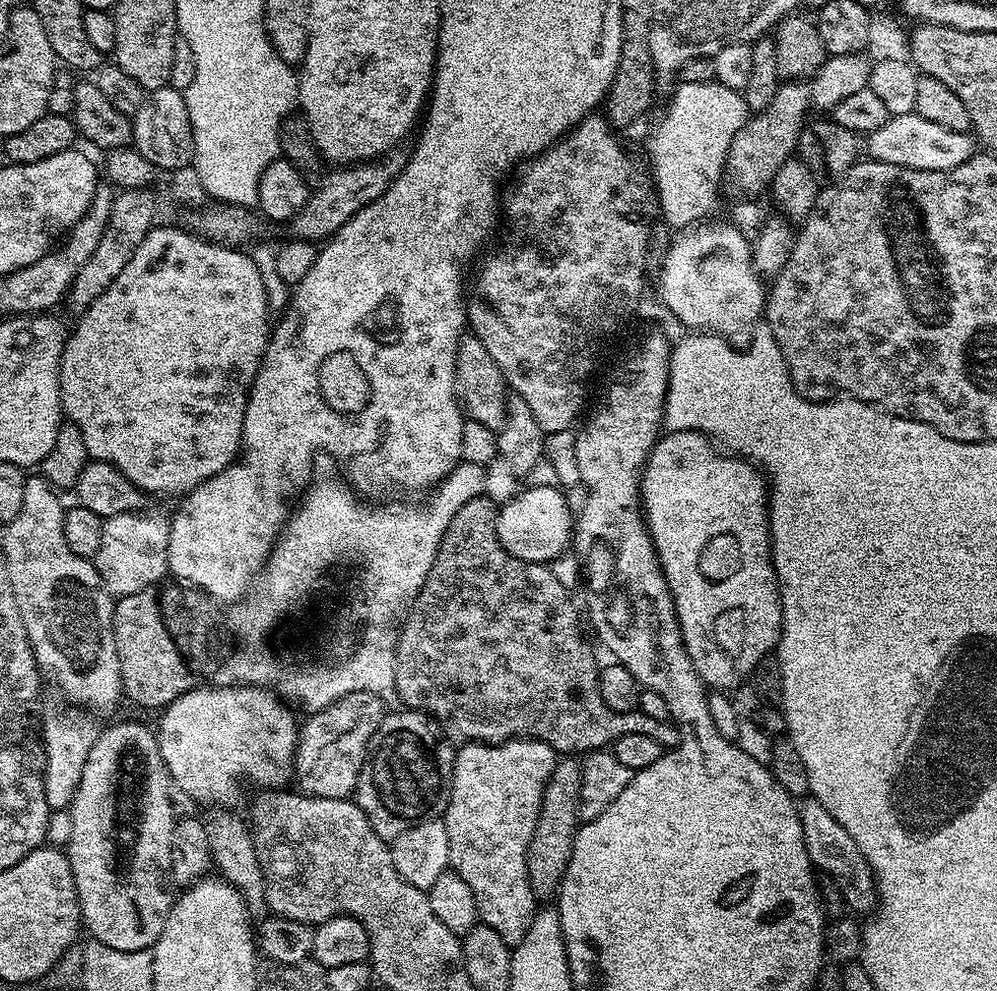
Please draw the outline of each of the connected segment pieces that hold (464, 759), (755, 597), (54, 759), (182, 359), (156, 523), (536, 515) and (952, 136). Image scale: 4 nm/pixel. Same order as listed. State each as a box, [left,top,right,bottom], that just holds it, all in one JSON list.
[[442,738,558,946],[640,432,782,690],[42,706,98,810],[60,226,270,498],[94,510,170,598],[496,485,574,565],[866,112,978,172]]

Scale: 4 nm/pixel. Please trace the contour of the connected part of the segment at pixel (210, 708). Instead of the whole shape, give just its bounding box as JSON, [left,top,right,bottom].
[155,686,298,806]

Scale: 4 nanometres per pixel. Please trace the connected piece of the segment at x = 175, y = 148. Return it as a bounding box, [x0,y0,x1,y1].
[132,85,194,172]

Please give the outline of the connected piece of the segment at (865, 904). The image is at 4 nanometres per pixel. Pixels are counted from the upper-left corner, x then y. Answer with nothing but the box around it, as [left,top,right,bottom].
[799,798,878,913]

